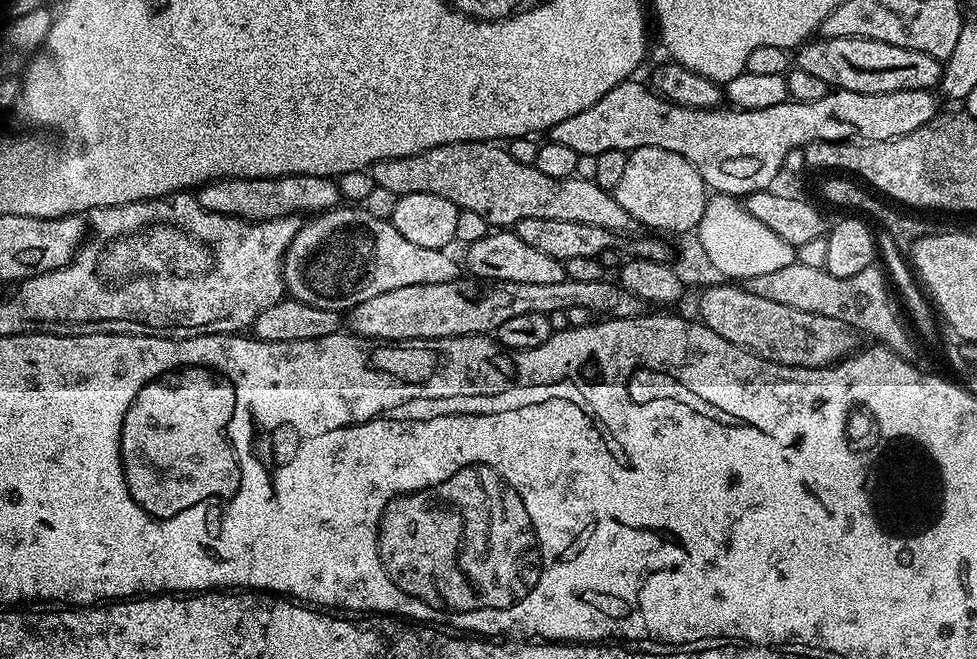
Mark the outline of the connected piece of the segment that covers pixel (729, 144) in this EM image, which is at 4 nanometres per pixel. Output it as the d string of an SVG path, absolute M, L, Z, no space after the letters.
M635 79L622 81L610 94L602 94L594 106L586 106L582 114L574 114L550 129L550 139L567 146L580 156L594 156L606 150L633 152L642 146L658 146L658 150L674 150L682 154L694 170L704 180L713 193L743 198L752 192L762 192L773 187L776 175L781 175L783 160L790 150L805 148L810 142L819 140L847 140L849 142L867 142L870 140L893 140L926 126L938 115L937 97L927 88L922 90L894 90L886 94L858 94L845 88L830 90L818 102L798 102L789 99L778 106L766 106L766 110L729 110L719 108L687 108L665 100L659 92L647 83L635 84Z

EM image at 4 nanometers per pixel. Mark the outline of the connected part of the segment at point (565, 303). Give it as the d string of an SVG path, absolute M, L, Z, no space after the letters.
M457 278L450 282L430 282L418 286L398 286L398 290L386 290L386 294L378 294L374 298L366 298L366 302L358 302L358 306L349 308L346 313L347 331L357 336L367 336L370 340L399 342L402 340L449 340L452 336L482 336L495 333L502 322L514 318L518 314L542 314L549 316L554 310L567 312L571 307L582 306L597 313L600 318L621 320L641 315L646 305L642 298L630 294L624 288L612 284L608 278L594 282L574 282L564 279L562 282L492 282L485 286L475 279Z

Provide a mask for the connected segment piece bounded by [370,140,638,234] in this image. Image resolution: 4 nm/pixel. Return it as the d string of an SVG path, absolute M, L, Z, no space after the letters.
M483 140L434 146L406 158L386 158L374 162L370 171L378 188L390 190L398 198L406 194L438 194L438 198L454 202L460 210L474 210L474 214L482 214L489 226L515 226L522 218L542 218L554 222L582 222L582 226L602 226L613 234L637 231L638 228L636 220L618 206L615 195L609 189L598 186L595 180L583 180L575 175L546 178L535 164L519 165L503 147Z

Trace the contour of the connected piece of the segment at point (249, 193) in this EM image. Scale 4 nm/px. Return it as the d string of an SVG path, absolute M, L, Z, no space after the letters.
M279 176L278 178L234 178L211 180L195 189L195 198L206 210L226 214L239 220L273 220L296 216L300 212L319 214L329 212L341 203L340 191L331 176Z

